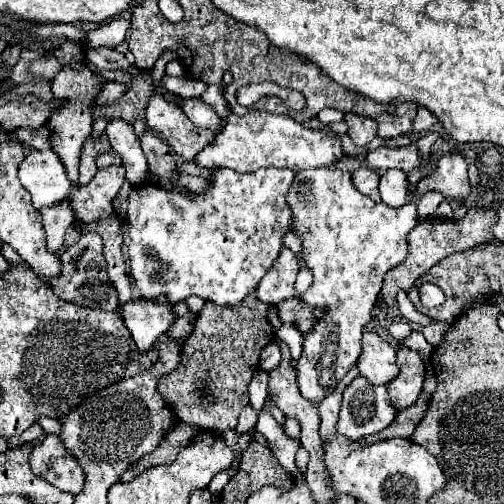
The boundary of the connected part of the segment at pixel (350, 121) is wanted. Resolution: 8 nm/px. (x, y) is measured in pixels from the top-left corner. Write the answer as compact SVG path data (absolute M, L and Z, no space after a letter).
M347 112L347 114L345 114L345 122L347 122L347 126L349 126L347 134L351 136L351 140L353 140L357 146L365 146L365 144L369 144L369 142L377 136L377 122L375 122L373 118Z

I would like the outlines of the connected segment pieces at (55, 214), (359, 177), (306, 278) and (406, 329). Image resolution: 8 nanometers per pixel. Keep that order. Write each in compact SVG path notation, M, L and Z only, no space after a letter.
M59 204L57 208L39 208L45 230L45 244L49 252L57 252L63 246L65 232L73 224L73 212L69 204Z
M357 168L351 174L351 180L353 180L355 188L361 190L365 196L373 198L373 200L379 200L379 179L379 174L369 168Z
M303 266L299 273L297 274L295 281L295 289L298 295L305 292L312 284L313 278L311 274L311 270L307 268L307 266Z
M393 322L389 328L389 334L393 336L393 338L405 338L405 336L409 336L411 334L411 326L407 324L407 322Z

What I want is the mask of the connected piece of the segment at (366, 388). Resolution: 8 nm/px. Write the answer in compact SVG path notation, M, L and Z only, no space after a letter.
M359 376L343 392L337 430L351 440L361 440L385 430L395 416L397 410L391 406L387 388L377 388Z

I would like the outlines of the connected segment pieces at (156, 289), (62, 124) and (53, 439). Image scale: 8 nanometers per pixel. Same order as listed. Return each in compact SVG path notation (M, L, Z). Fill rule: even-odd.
M213 168L213 178L209 176L211 188L205 192L179 192L179 190L163 190L153 184L135 186L129 194L129 210L127 210L127 224L129 224L129 260L131 260L131 276L135 278L137 290L143 294L143 298L155 298L155 296L167 296L171 304L187 300L187 296L201 296L205 300L211 300L221 306L235 306L241 304L245 296L257 290L261 278L267 274L267 270L277 260L281 248L283 248L283 236L293 230L293 212L287 204L287 192L293 184L295 172L293 170L279 170L279 168L261 168L251 174L239 174L227 168Z
M73 62L69 66L63 66L61 72L55 76L51 82L51 90L56 98L68 99L69 102L55 110L53 116L49 118L47 126L53 132L53 152L61 158L61 162L65 164L65 170L69 174L69 178L73 182L77 182L77 168L79 168L79 154L81 154L81 146L85 136L91 134L91 126L93 126L93 110L95 110L95 96L101 92L103 82L111 82L111 74L107 76L97 76L93 74L85 64L81 62Z
M55 434L47 436L41 444L33 448L29 454L31 472L59 490L79 494L85 486L85 472L83 468L65 452L61 438Z

